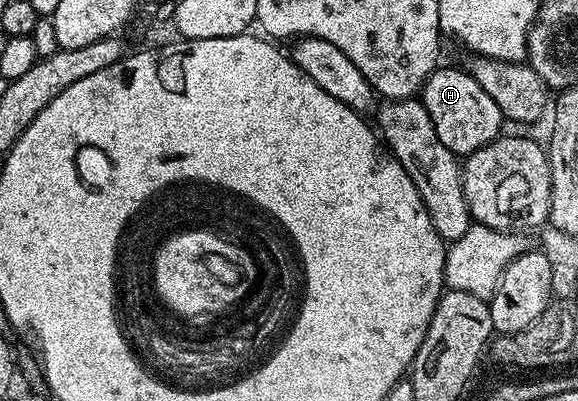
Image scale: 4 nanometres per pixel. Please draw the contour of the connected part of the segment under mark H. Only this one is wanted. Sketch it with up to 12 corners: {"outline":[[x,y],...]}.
{"outline":[[437,66],[418,98],[442,145],[467,157],[506,120],[467,70]]}

